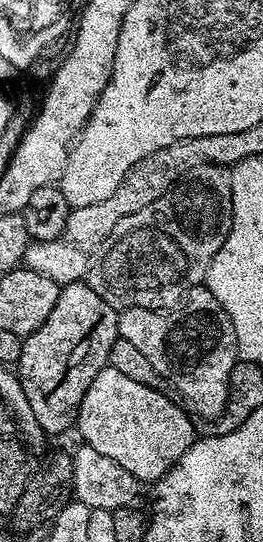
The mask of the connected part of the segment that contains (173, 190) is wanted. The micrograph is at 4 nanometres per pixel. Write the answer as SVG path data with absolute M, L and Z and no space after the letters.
M203 162L188 171L175 187L174 184L167 186L164 194L156 201L116 221L112 233L106 238L104 250L89 272L88 282L92 290L100 293L100 297L104 297L104 301L108 301L108 305L115 309L143 307L149 311L164 311L173 308L177 304L174 302L185 291L193 292L193 287L205 280L216 253L224 245L234 216L230 171L219 163Z

